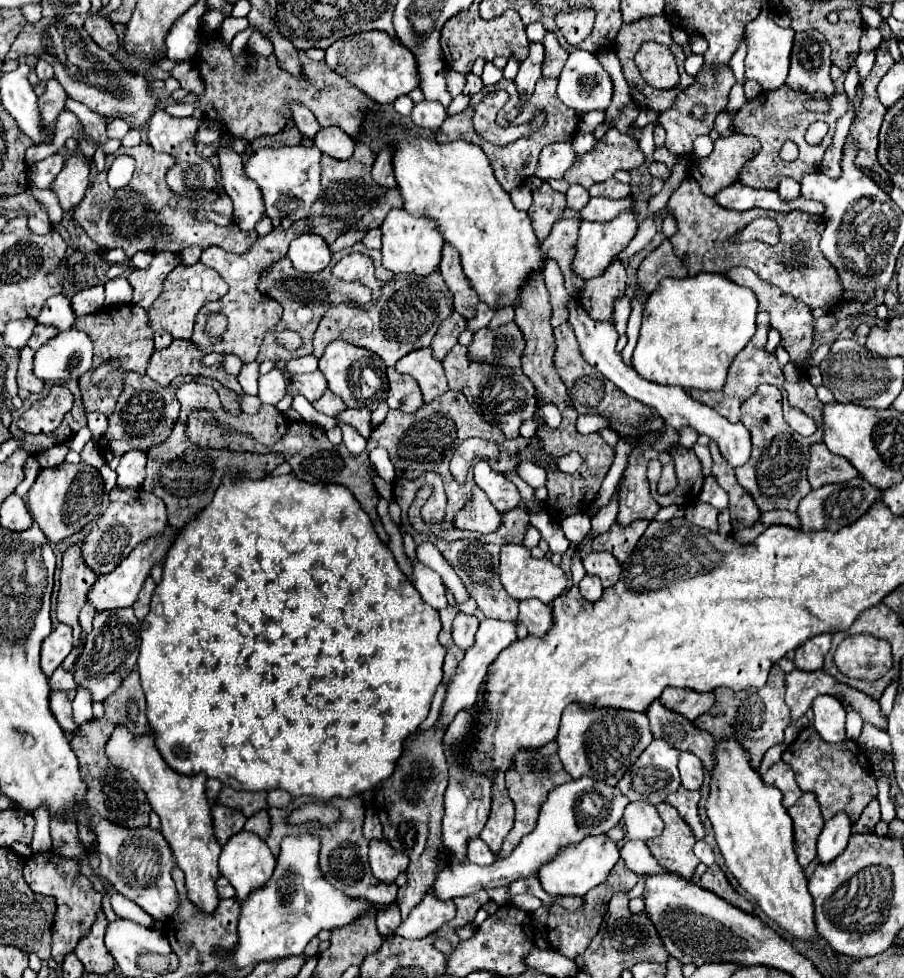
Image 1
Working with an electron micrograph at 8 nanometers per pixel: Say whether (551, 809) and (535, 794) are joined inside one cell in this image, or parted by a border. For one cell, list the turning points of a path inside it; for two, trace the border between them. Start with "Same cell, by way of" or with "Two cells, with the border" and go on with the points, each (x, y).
Two cells, with the border (496, 858), (504, 859), (512, 854), (520, 845), (520, 842), (536, 828), (542, 804), (546, 802), (548, 794), (554, 788), (567, 784), (573, 779)

